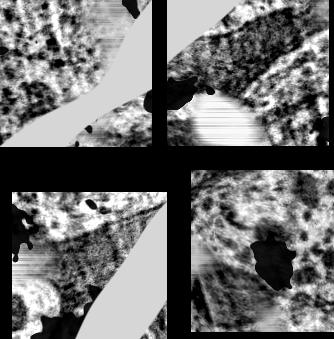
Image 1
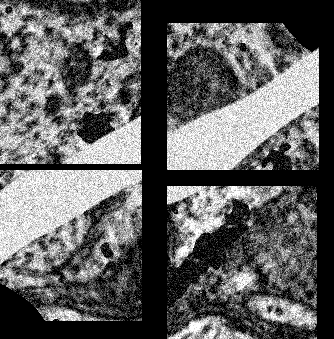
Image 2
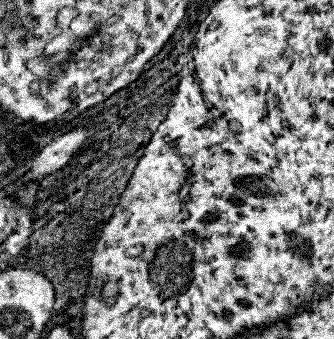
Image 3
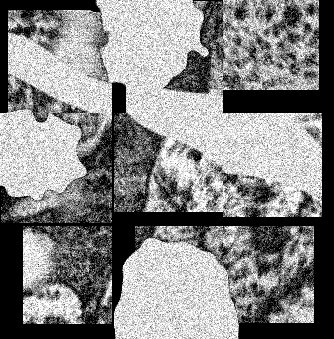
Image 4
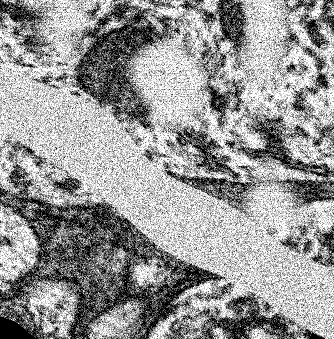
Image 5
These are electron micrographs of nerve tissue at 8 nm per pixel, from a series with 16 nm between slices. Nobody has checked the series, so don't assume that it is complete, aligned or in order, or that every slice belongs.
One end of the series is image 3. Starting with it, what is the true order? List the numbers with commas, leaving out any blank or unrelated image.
3, 1, 4, 2, 5

